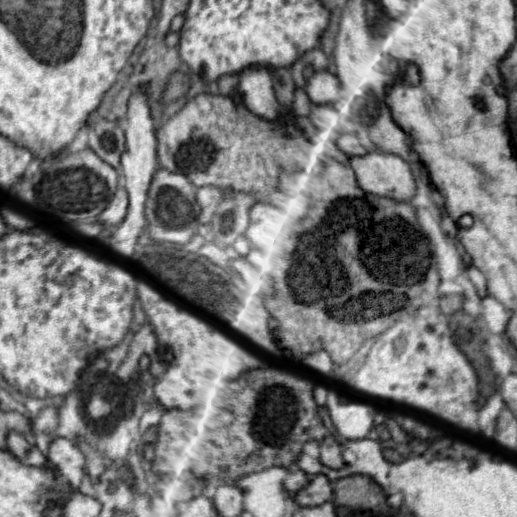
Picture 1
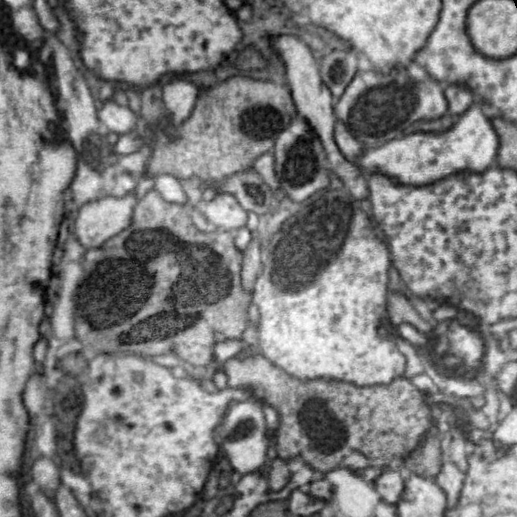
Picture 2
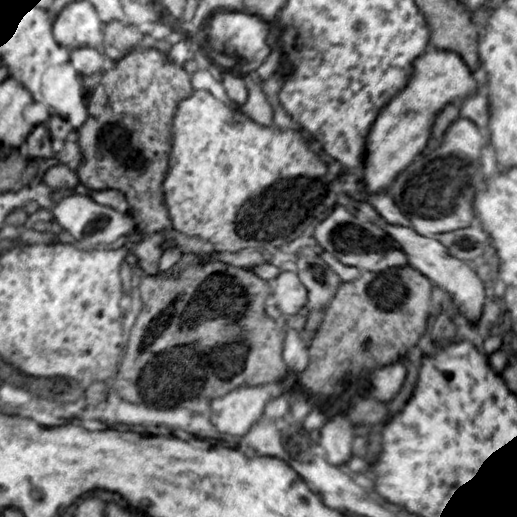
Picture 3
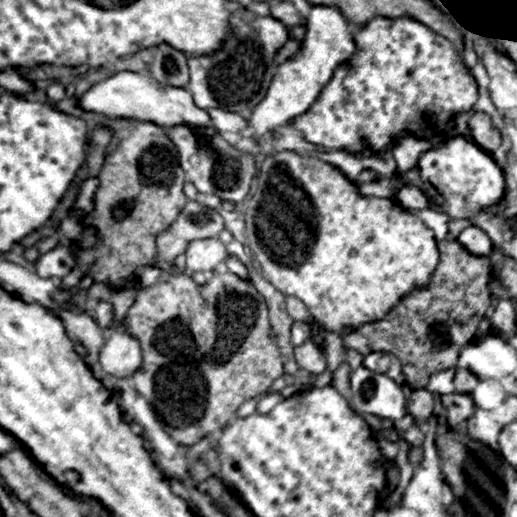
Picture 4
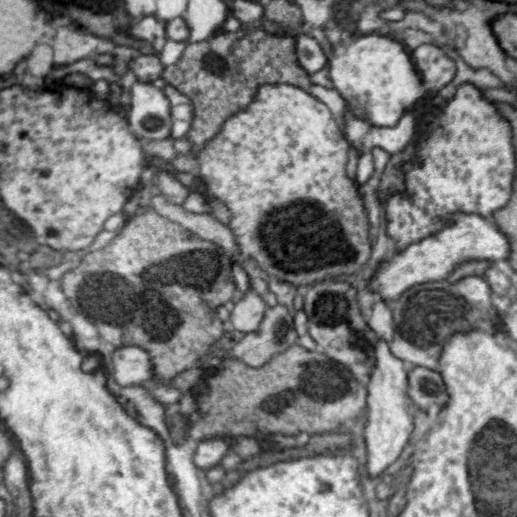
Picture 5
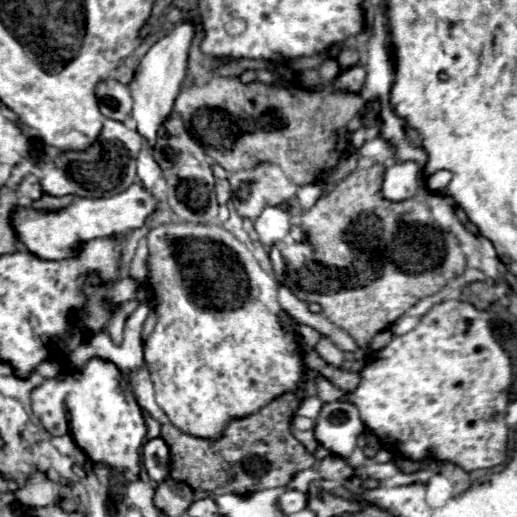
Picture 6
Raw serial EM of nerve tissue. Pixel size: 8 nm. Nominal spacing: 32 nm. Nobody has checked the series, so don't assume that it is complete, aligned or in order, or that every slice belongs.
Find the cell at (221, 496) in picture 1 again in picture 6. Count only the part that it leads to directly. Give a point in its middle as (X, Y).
(207, 511)

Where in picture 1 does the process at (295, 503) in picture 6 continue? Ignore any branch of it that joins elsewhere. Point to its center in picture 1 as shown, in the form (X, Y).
(296, 482)

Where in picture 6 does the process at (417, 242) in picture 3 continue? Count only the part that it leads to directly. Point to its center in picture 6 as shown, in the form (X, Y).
(155, 86)

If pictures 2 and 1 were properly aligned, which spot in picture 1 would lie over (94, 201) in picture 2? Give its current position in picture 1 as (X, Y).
(387, 154)

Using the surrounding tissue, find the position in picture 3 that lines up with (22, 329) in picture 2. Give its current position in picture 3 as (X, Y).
(111, 446)

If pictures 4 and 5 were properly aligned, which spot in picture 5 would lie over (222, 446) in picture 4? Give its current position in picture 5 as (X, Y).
(68, 248)

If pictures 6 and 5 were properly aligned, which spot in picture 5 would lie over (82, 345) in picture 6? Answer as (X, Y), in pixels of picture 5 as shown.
(409, 137)

